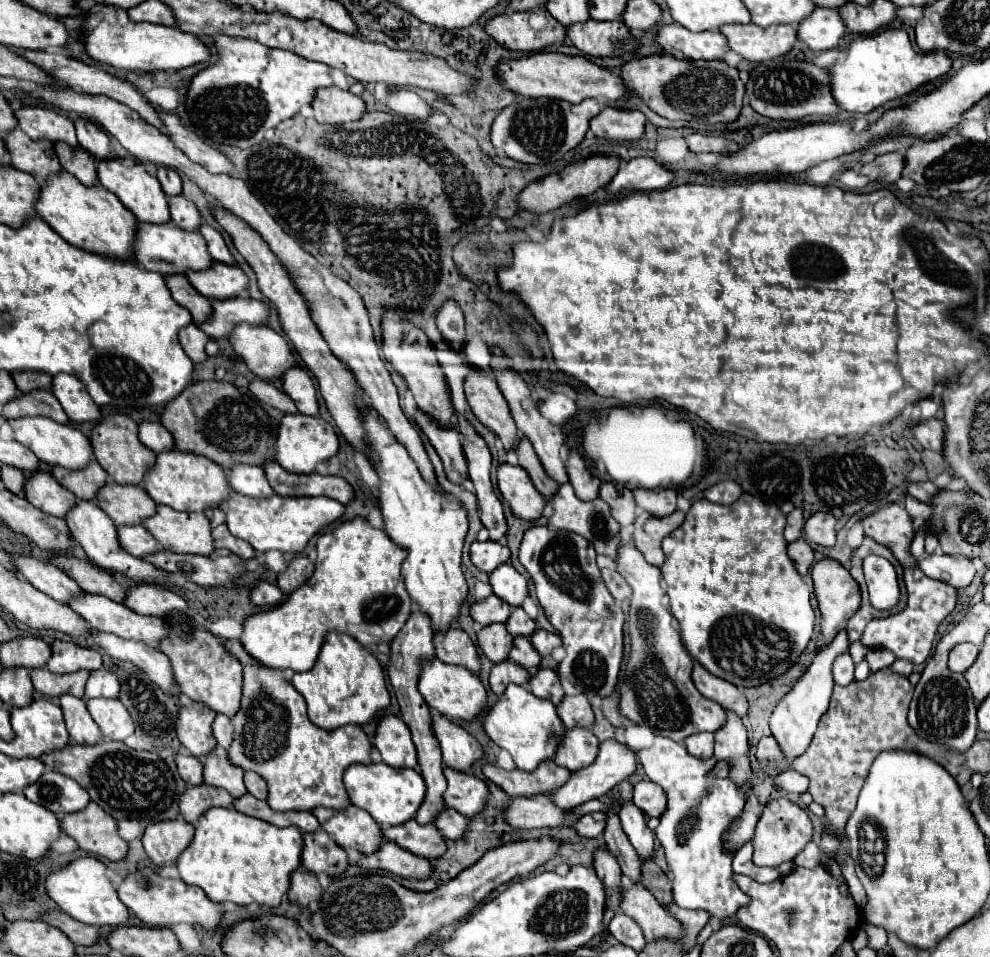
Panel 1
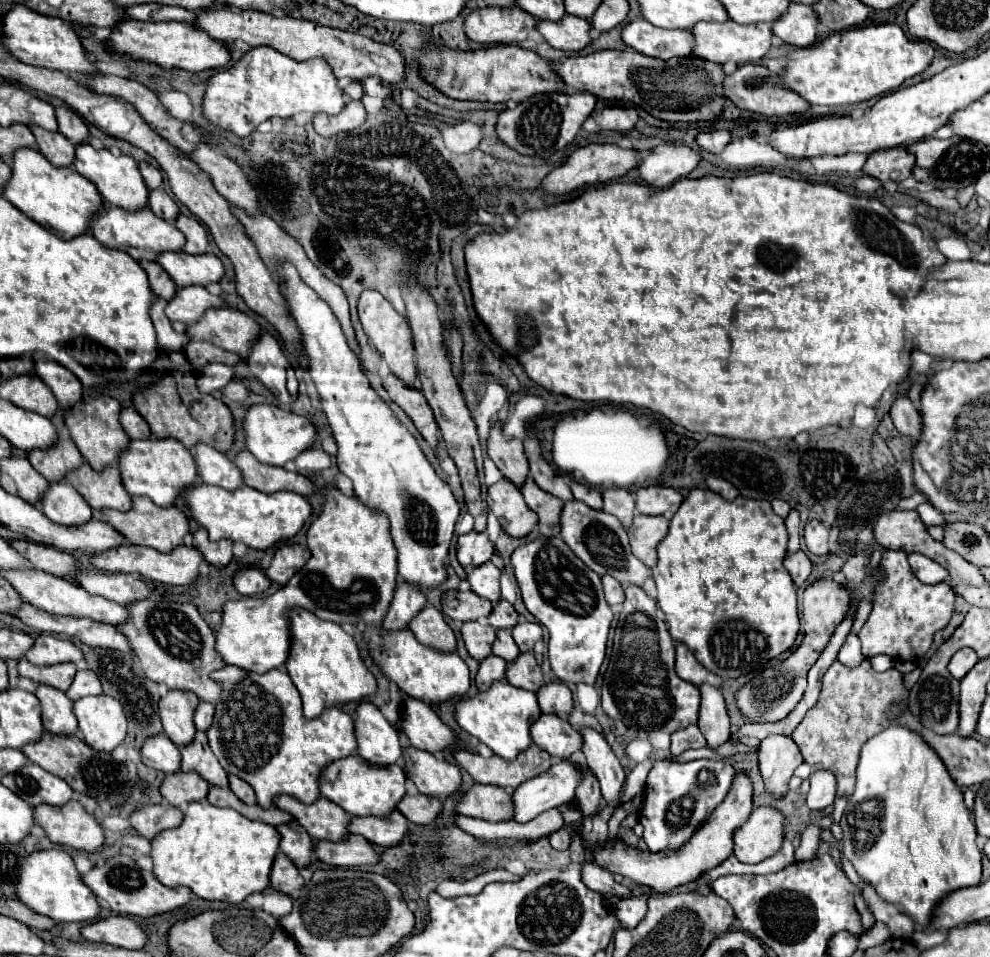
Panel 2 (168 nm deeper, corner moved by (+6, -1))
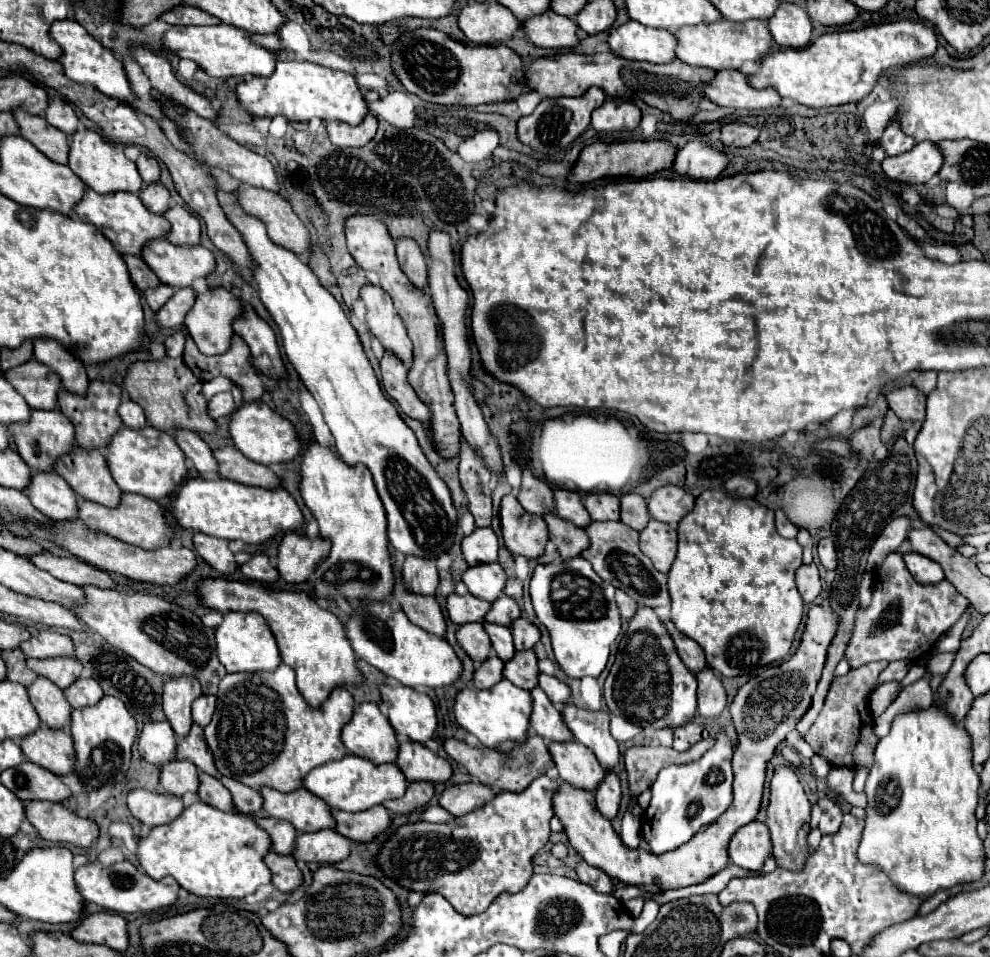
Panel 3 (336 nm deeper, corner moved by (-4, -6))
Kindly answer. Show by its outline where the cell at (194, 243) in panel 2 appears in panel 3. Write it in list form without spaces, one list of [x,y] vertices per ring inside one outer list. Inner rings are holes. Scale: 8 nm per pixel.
[[[171,206],[163,212],[167,222],[171,224],[167,232],[167,240],[173,244],[199,244],[201,236],[201,224],[195,216],[191,216],[183,206]]]

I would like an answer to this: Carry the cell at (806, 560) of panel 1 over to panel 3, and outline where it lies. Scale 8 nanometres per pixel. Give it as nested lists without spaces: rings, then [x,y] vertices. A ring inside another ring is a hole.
[[[815,564],[801,566],[795,572],[795,582],[805,604],[813,604],[815,598],[821,594],[821,578],[819,578],[819,570]]]

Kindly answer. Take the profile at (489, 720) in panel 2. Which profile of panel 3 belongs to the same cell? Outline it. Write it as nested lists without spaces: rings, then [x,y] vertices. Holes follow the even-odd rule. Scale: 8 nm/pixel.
[[[509,680],[497,682],[493,688],[477,690],[477,688],[463,688],[455,696],[453,714],[459,726],[479,738],[483,746],[495,748],[505,740],[525,740],[529,730],[529,716],[531,716],[531,694],[523,688],[517,688]]]

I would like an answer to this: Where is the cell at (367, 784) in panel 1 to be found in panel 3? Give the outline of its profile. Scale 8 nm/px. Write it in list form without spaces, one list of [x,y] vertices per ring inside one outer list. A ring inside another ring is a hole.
[[[347,754],[341,760],[333,760],[331,764],[323,764],[319,768],[311,770],[303,778],[303,788],[309,790],[311,794],[319,796],[323,802],[327,802],[335,810],[359,812],[359,810],[367,810],[371,806],[383,804],[385,800],[401,798],[407,790],[407,778],[397,768],[397,764],[375,766],[373,762],[369,762],[365,758],[359,758],[355,754]]]

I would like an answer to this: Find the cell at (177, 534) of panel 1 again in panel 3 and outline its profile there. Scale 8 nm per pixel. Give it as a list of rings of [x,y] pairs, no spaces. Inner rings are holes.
[[[123,494],[117,508],[107,508],[107,506],[101,506],[101,504],[95,504],[95,502],[79,500],[77,518],[83,520],[89,528],[107,532],[109,536],[113,536],[117,540],[123,540],[127,544],[141,546],[141,548],[147,548],[147,550],[153,550],[159,544],[167,544],[171,534],[173,534],[171,526],[167,524],[163,508],[155,500],[139,496],[139,494]]]

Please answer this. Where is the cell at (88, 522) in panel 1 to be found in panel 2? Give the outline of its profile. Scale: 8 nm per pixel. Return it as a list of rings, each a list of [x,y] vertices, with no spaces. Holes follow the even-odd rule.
[[[65,481],[51,483],[41,499],[41,511],[57,525],[73,527],[93,519],[93,509],[87,501]]]

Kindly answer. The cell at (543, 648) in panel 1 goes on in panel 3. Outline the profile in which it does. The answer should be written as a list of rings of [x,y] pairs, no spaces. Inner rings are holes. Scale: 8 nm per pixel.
[[[517,618],[513,624],[511,624],[511,634],[513,634],[513,644],[515,644],[515,650],[529,650],[533,648],[539,638],[541,638],[541,632],[537,626],[533,626],[531,622],[527,622],[525,618]]]

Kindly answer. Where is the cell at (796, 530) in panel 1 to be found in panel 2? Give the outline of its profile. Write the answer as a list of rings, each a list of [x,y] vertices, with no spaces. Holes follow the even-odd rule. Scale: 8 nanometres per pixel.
[[[791,509],[791,513],[785,519],[787,525],[787,533],[789,533],[789,543],[787,543],[787,551],[795,553],[799,549],[799,511]]]

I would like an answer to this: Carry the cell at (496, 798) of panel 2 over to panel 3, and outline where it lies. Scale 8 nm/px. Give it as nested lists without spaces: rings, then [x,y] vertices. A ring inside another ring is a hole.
[[[463,782],[445,788],[439,798],[439,806],[453,816],[463,816],[489,802],[493,796],[495,792],[479,782]]]

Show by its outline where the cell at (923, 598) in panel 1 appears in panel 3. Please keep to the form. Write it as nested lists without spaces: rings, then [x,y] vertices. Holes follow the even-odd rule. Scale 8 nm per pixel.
[[[891,552],[875,570],[871,604],[857,610],[853,634],[845,650],[849,668],[859,668],[877,660],[923,660],[927,654],[931,654],[939,636],[943,636],[961,618],[967,606],[969,602],[955,590],[951,582],[941,580],[937,584],[919,584],[907,570],[901,554]]]

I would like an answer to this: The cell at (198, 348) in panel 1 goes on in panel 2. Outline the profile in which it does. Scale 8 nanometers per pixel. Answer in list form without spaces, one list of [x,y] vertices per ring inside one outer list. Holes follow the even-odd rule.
[[[157,299],[157,303],[151,307],[151,319],[153,319],[155,331],[157,331],[159,347],[173,349],[173,351],[183,351],[183,347],[189,343],[189,335],[187,333],[177,333],[171,327],[169,319],[165,317],[163,305],[165,305],[165,301],[163,299]]]

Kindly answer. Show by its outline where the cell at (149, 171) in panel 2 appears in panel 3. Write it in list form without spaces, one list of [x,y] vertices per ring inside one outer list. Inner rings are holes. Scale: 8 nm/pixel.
[[[139,154],[139,158],[137,158],[135,164],[137,164],[137,170],[139,170],[139,174],[141,174],[141,178],[143,178],[145,184],[159,180],[159,174],[161,172],[159,172],[159,164],[157,164],[155,158],[145,156],[145,154]]]

